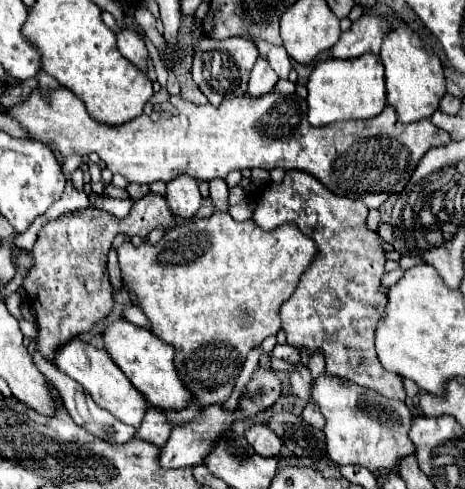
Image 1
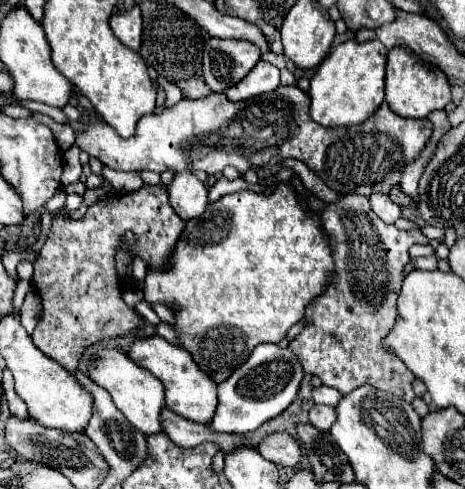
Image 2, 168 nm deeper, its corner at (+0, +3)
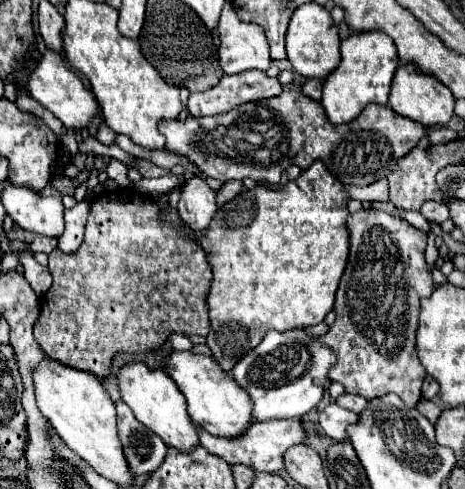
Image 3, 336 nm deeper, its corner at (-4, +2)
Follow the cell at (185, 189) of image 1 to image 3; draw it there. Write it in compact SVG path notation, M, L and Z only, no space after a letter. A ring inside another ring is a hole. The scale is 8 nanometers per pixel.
M192 177L180 187L178 215L192 231L204 231L210 225L216 209L216 193L208 187L204 177Z

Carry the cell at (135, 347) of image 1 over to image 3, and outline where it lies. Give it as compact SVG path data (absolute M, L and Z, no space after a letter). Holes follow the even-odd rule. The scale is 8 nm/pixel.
M172 351L164 357L164 371L186 397L190 419L212 435L240 435L250 425L250 397L242 391L230 373L222 371L212 357L194 355L192 351Z

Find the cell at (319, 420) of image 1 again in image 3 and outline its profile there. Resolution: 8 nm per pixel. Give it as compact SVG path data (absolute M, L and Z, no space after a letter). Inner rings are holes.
M330 403L320 411L320 425L326 431L326 435L334 441L346 441L346 427L356 421L358 421L356 413L346 411L336 403Z

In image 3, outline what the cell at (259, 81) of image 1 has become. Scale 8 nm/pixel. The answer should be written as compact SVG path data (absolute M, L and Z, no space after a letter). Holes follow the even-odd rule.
M246 71L242 75L224 75L224 79L204 93L188 97L188 111L194 117L226 113L246 101L260 101L276 97L284 89L278 79L268 77L266 71Z

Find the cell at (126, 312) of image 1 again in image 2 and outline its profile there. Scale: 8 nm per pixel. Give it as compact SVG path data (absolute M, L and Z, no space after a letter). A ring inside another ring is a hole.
M160 322L158 326L156 326L156 332L164 338L164 340L168 340L170 344L178 344L180 346L180 342L178 342L178 334L172 330L172 326L168 326L166 322Z

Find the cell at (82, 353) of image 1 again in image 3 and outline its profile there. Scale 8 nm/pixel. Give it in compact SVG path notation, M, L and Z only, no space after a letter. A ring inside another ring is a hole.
M128 361L120 367L116 381L120 397L132 409L134 417L154 431L166 445L180 447L182 451L190 451L198 445L196 425L186 415L186 399L182 399L176 383L162 369L150 369L142 361Z

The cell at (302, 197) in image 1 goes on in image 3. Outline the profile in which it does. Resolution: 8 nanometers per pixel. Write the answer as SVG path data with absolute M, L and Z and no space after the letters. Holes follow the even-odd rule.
M360 209L352 213L346 221L346 227L350 235L350 255L334 303L336 321L318 339L324 347L332 349L338 357L336 365L330 367L328 377L330 381L342 383L348 393L362 395L364 399L396 393L402 397L406 407L416 407L416 403L420 401L420 387L426 377L426 371L414 351L414 331L418 325L418 301L430 295L430 291L434 289L432 275L424 261L426 233L412 227L404 219L374 209Z

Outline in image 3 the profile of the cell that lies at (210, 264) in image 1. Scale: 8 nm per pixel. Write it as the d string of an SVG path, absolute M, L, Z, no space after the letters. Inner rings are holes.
M312 163L310 169L304 169L298 179L288 181L282 188L256 185L216 211L210 227L202 231L200 243L214 275L206 295L210 313L208 347L222 371L230 371L268 331L274 329L286 333L290 329L318 325L324 321L326 313L332 311L350 249L346 237L346 199L344 187L326 171L326 167L322 163Z

